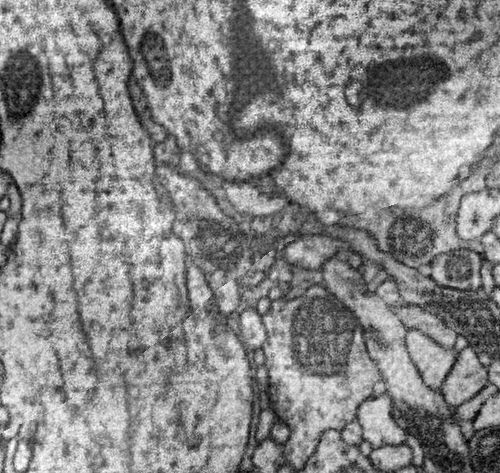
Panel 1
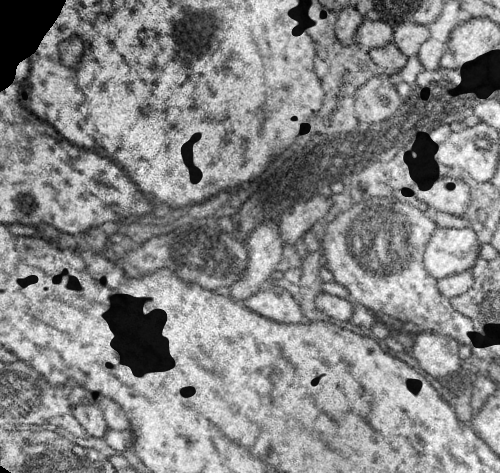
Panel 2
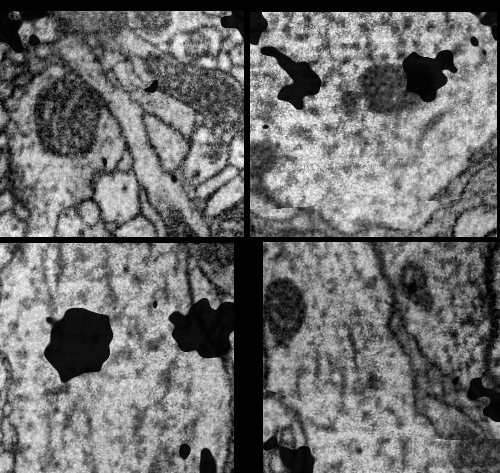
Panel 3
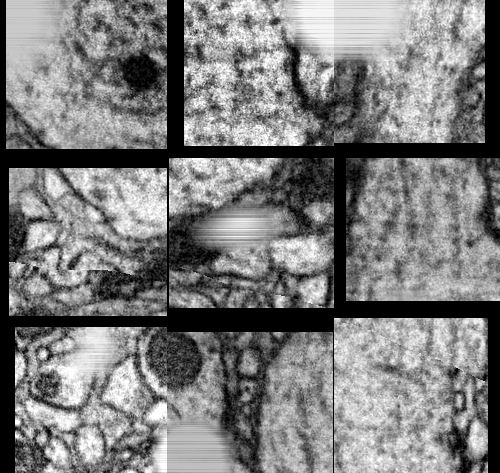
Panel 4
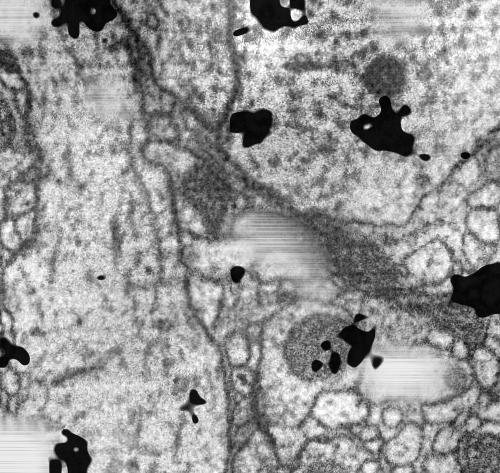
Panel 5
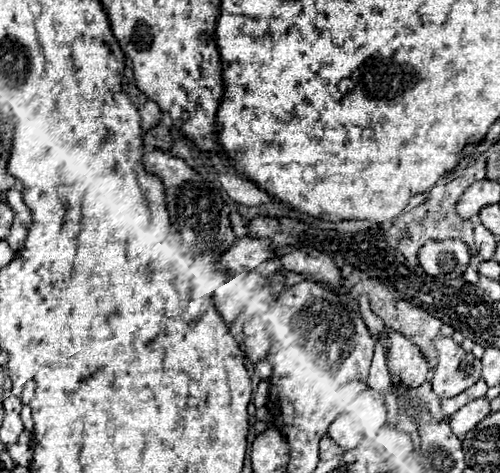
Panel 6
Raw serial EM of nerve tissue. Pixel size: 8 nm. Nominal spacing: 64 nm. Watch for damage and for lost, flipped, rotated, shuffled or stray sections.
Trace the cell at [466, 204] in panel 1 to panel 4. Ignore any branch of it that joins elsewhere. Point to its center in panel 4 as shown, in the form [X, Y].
[31, 206]

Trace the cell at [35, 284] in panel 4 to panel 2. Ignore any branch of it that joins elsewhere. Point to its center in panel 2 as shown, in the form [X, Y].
[410, 73]

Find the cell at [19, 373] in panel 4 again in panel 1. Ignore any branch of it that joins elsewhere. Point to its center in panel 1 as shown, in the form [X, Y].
[499, 374]

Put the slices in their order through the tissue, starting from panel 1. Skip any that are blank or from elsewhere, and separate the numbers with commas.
1, 3, 6, 2, 5, 4

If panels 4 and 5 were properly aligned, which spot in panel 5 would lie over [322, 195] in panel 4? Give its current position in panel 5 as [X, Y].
[193, 200]

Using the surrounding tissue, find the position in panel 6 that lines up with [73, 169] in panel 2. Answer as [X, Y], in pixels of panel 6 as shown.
[193, 52]

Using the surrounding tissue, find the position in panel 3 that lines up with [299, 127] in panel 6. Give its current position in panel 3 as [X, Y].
[301, 137]

